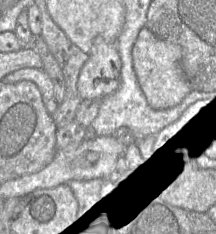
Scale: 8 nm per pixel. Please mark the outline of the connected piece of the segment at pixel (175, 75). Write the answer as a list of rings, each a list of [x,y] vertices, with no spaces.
[[[144,26],[132,49],[134,70],[147,102],[153,109],[167,109],[178,104],[193,88],[181,68],[182,49],[161,40]]]

